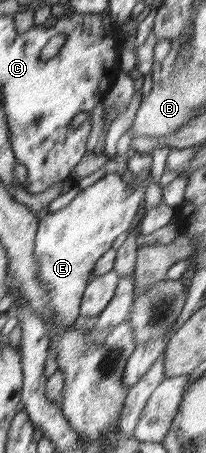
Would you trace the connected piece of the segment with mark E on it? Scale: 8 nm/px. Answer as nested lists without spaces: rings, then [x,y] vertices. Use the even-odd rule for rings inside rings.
[[[149,167],[144,168],[138,174],[134,174],[134,179],[130,185],[119,173],[111,170],[105,176],[97,180],[91,186],[81,191],[63,209],[55,213],[48,213],[41,221],[34,238],[33,256],[38,268],[38,280],[48,284],[49,307],[53,313],[59,316],[57,328],[69,327],[72,320],[79,319],[80,301],[84,293],[85,280],[93,272],[95,262],[111,248],[113,241],[125,230],[130,231],[131,227],[137,222],[143,212],[146,186],[146,178],[150,176]]]

